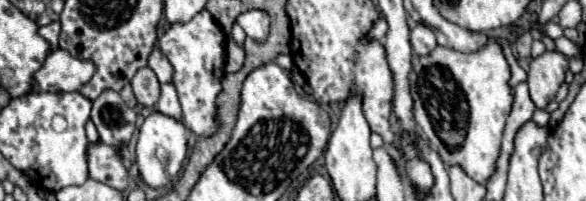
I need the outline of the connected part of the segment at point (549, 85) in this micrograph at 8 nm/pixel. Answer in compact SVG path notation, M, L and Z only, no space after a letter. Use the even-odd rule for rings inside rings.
M544 51L540 57L532 59L528 71L530 97L538 109L544 109L548 101L554 99L556 91L564 83L568 71L568 57L560 51Z

